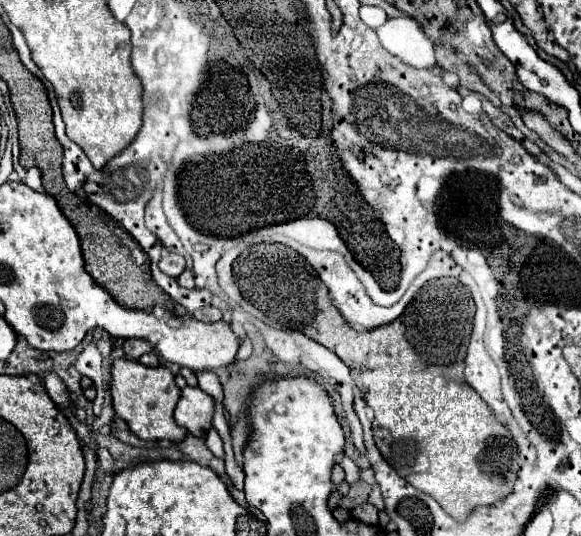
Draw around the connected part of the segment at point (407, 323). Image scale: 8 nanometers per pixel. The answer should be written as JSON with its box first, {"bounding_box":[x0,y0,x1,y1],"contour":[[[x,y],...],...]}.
{"bounding_box":[233,243,519,519],"contour":[[[259,243],[245,249],[233,263],[233,277],[243,297],[271,321],[293,327],[309,339],[323,343],[349,365],[351,373],[357,373],[365,401],[375,411],[373,435],[383,457],[407,483],[431,495],[451,517],[467,519],[469,511],[475,507],[493,505],[513,491],[519,465],[511,433],[495,419],[487,403],[463,377],[463,359],[475,315],[475,301],[463,283],[457,279],[435,279],[417,293],[415,301],[407,305],[407,311],[395,323],[377,327],[375,331],[355,331],[331,303],[327,287],[317,277],[317,271],[291,247],[281,243]]]}

